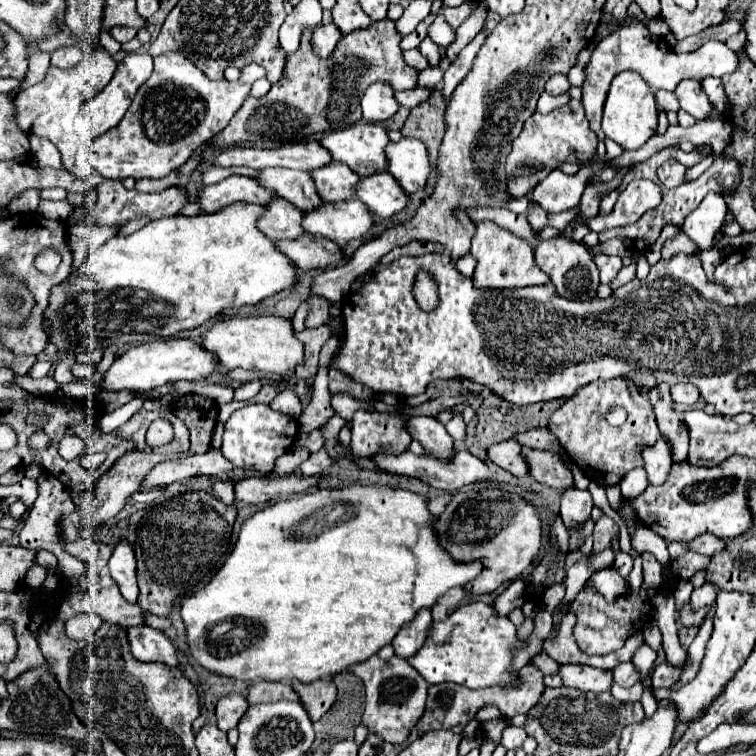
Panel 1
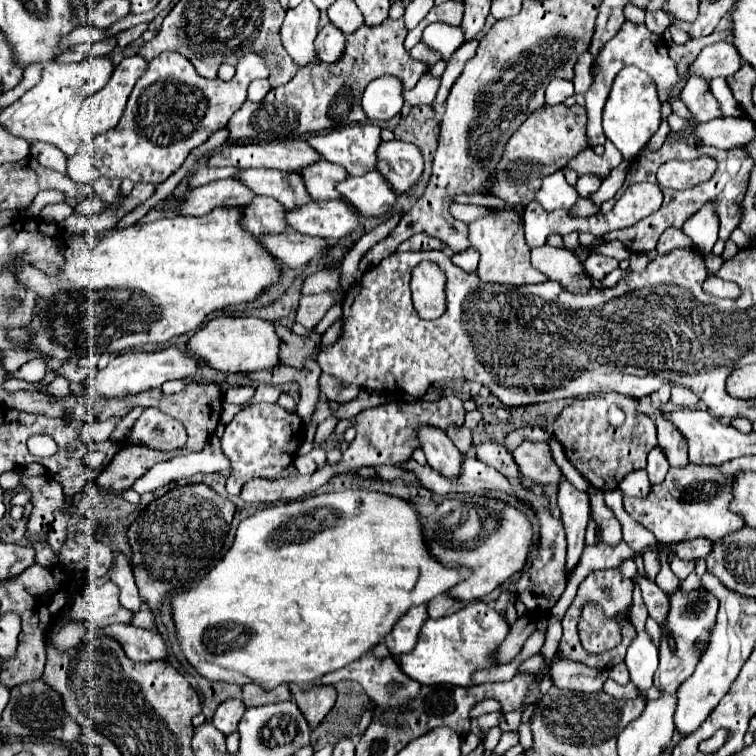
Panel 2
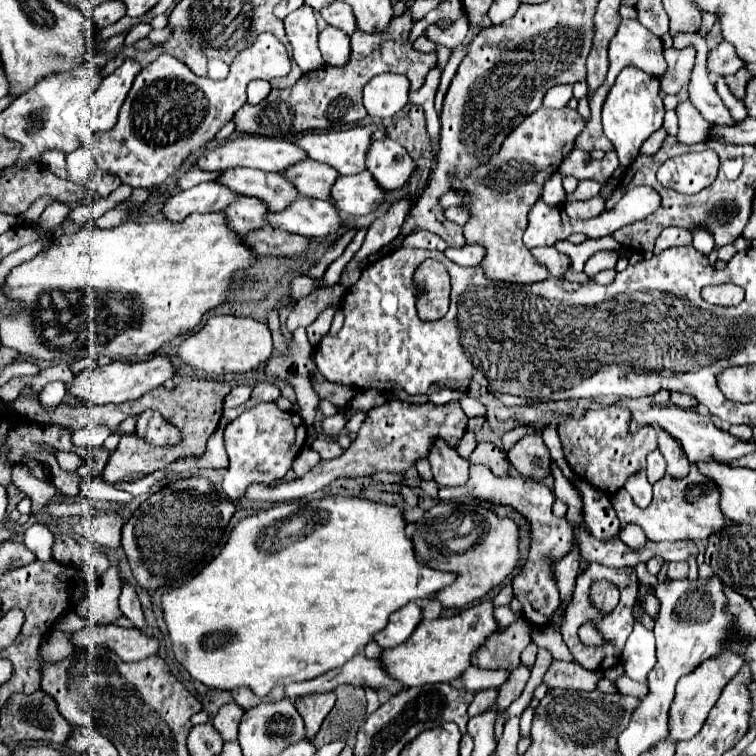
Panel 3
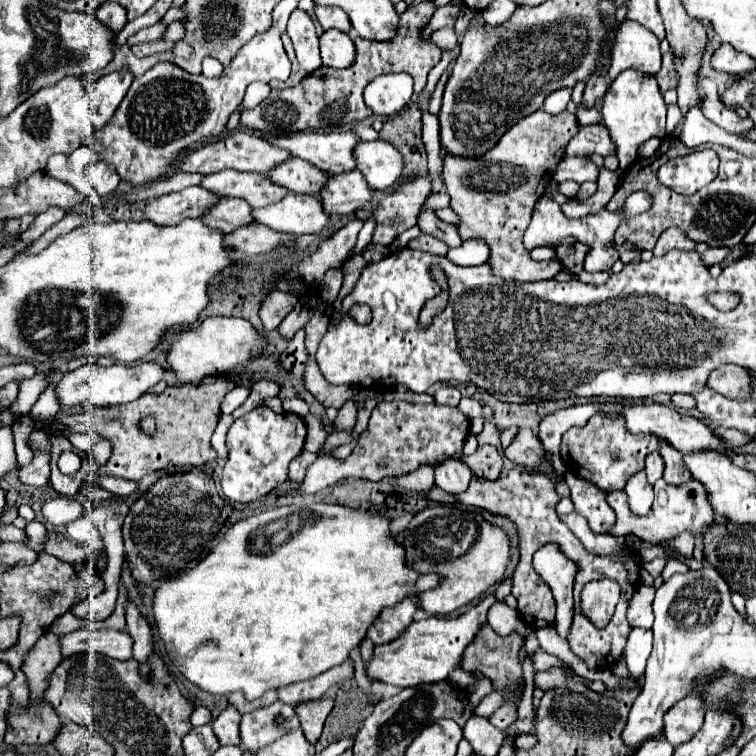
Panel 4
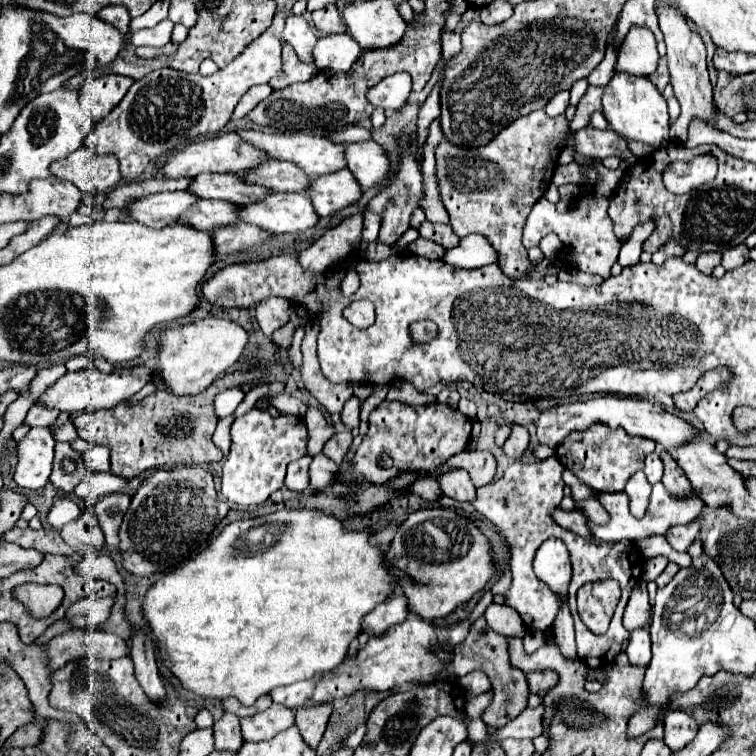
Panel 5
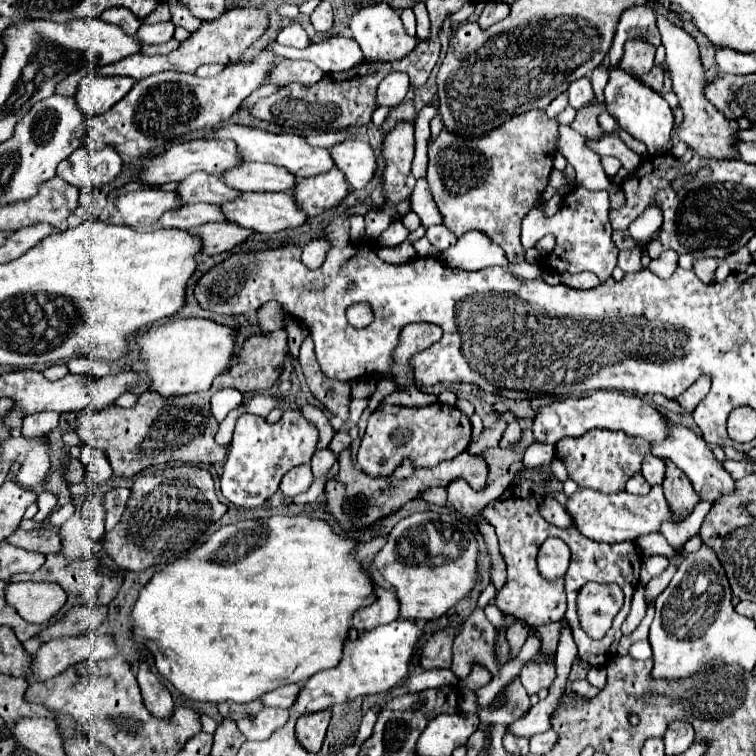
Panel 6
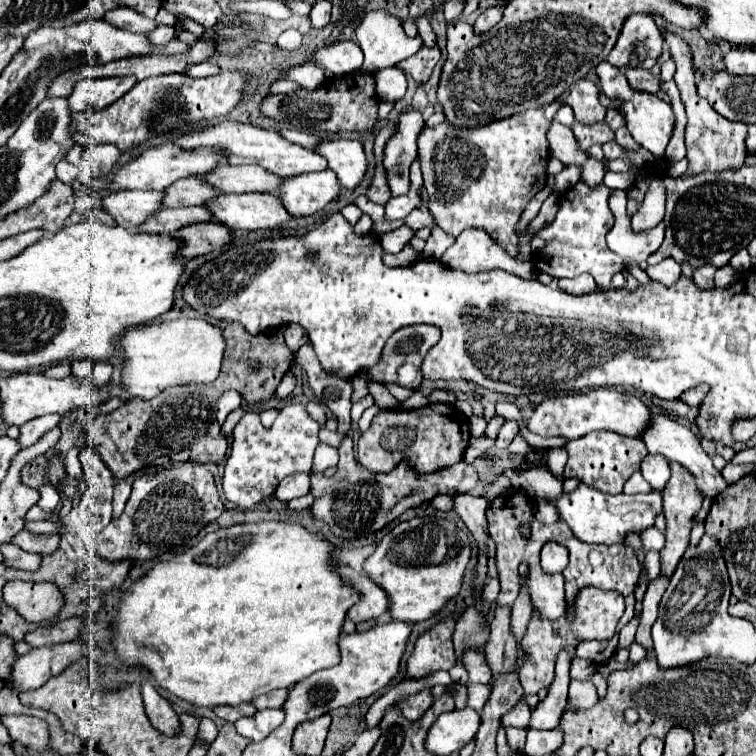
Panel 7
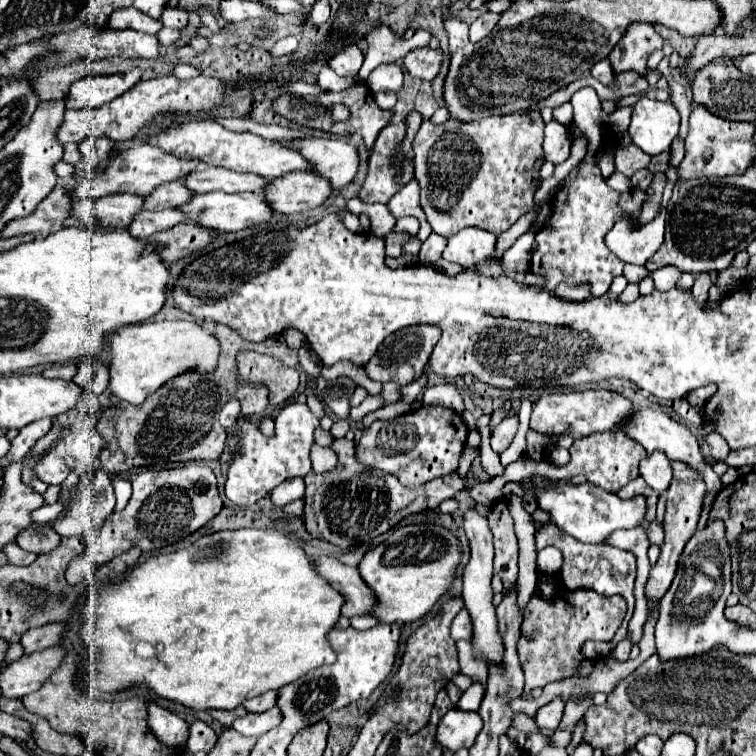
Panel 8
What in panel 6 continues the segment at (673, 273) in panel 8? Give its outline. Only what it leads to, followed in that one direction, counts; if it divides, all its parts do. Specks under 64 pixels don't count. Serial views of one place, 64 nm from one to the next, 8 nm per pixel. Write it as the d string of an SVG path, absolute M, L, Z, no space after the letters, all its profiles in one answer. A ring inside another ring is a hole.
M666 250L660 254L660 258L650 262L650 268L660 276L660 278L668 278L674 268L678 266L678 254L674 250Z

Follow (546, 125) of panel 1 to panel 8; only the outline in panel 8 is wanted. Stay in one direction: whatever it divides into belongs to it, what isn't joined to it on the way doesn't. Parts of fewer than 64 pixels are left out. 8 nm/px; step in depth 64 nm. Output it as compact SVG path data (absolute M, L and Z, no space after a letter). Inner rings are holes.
M536 110L490 116L488 120L478 120L476 124L444 122L440 126L434 126L424 120L414 140L414 170L422 186L420 204L426 212L432 230L444 238L450 238L466 226L476 226L496 236L506 232L524 212L534 206L534 192L540 184L538 172L544 164L542 142L544 120Z

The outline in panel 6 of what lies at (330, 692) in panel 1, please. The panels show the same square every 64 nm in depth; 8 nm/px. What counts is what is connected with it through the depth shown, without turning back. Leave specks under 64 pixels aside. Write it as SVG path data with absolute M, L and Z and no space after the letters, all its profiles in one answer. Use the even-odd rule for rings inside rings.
M320 710L320 712L308 712L302 714L296 722L296 736L308 752L318 752L326 734L330 722L330 710Z

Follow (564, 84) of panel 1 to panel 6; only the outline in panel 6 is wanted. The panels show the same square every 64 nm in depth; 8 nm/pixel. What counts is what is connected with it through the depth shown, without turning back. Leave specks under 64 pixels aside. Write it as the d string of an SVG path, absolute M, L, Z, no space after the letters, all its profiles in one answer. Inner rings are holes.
M564 92L564 94L560 94L560 96L556 96L552 102L550 102L550 106L546 108L546 114L548 114L548 118L556 118L564 108L568 106L568 94Z

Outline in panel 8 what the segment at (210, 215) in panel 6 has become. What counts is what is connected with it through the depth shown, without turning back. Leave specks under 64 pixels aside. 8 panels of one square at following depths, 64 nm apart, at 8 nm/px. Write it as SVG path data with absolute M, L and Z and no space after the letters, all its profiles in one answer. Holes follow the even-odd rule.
M170 208L170 210L160 210L160 212L142 212L132 226L128 226L128 232L136 238L148 238L156 232L162 232L162 230L168 230L180 222L184 222L186 216L180 214L178 208Z

